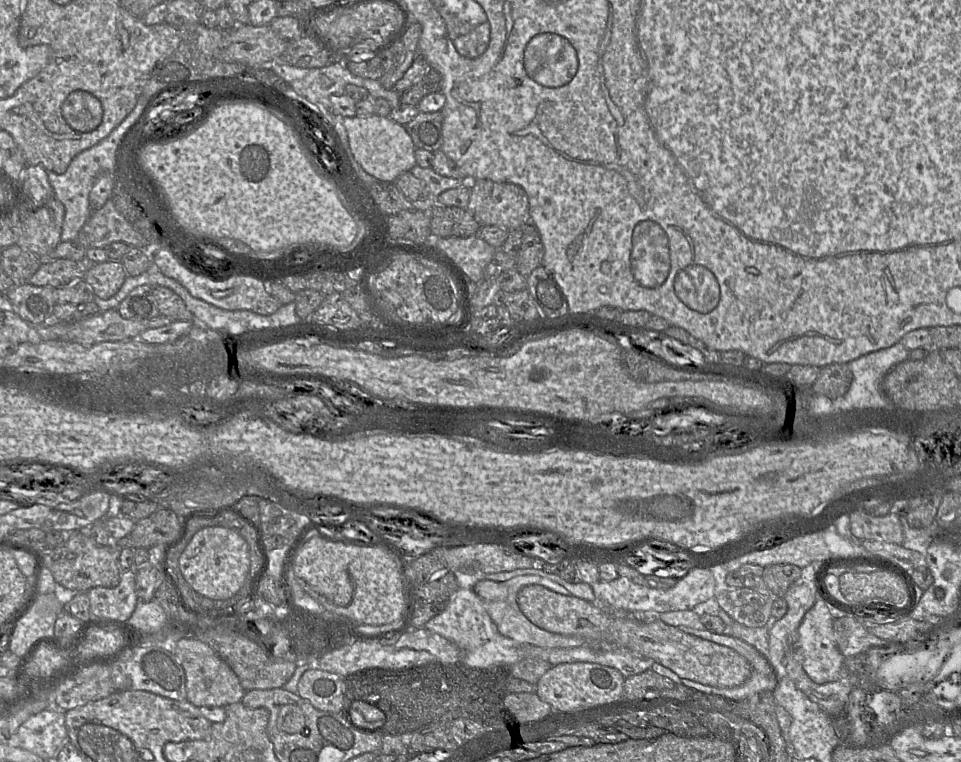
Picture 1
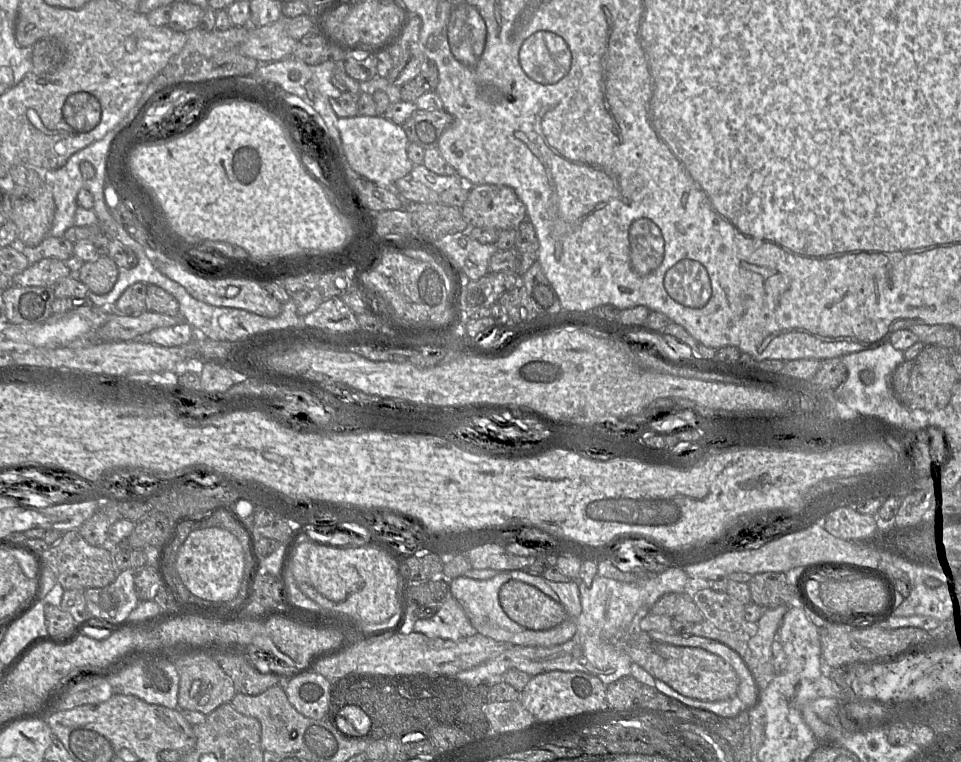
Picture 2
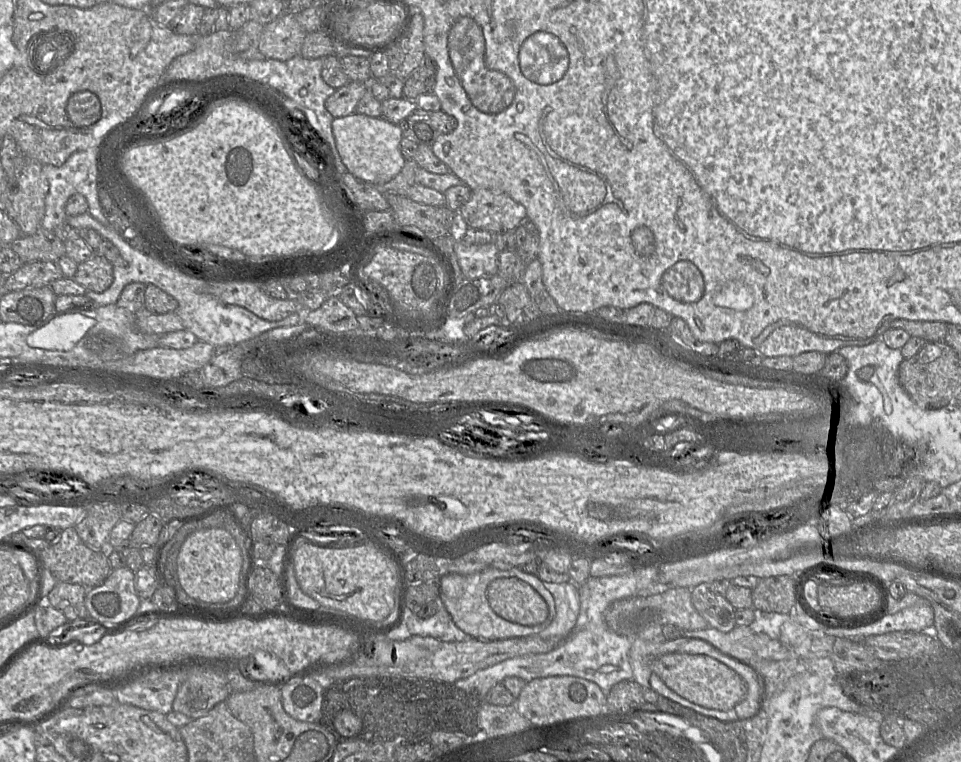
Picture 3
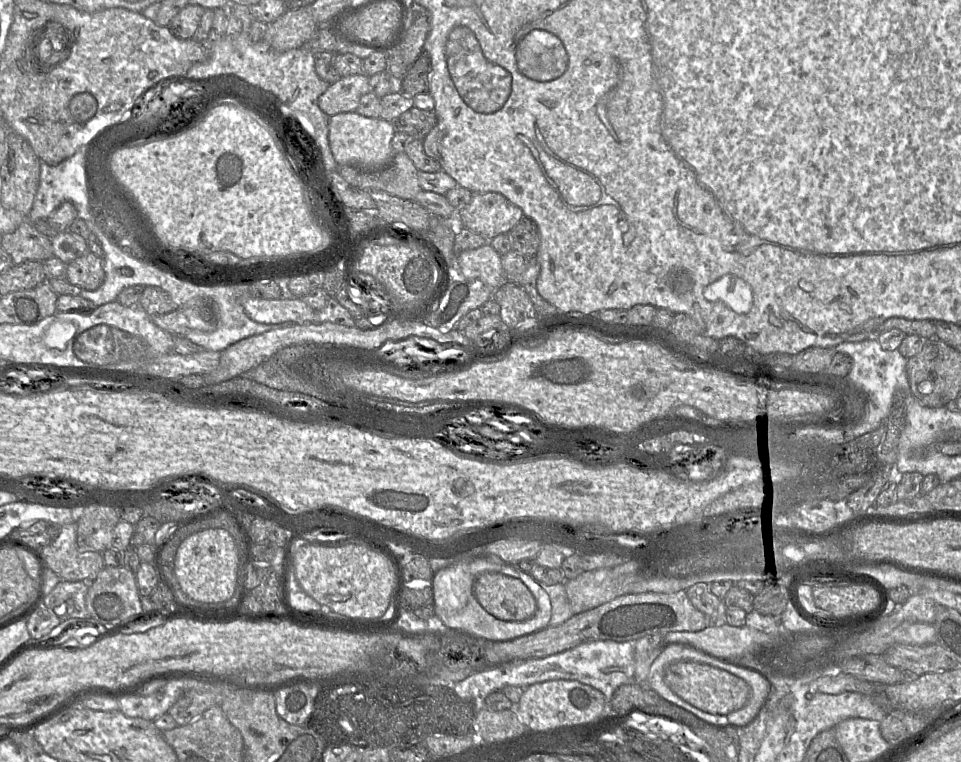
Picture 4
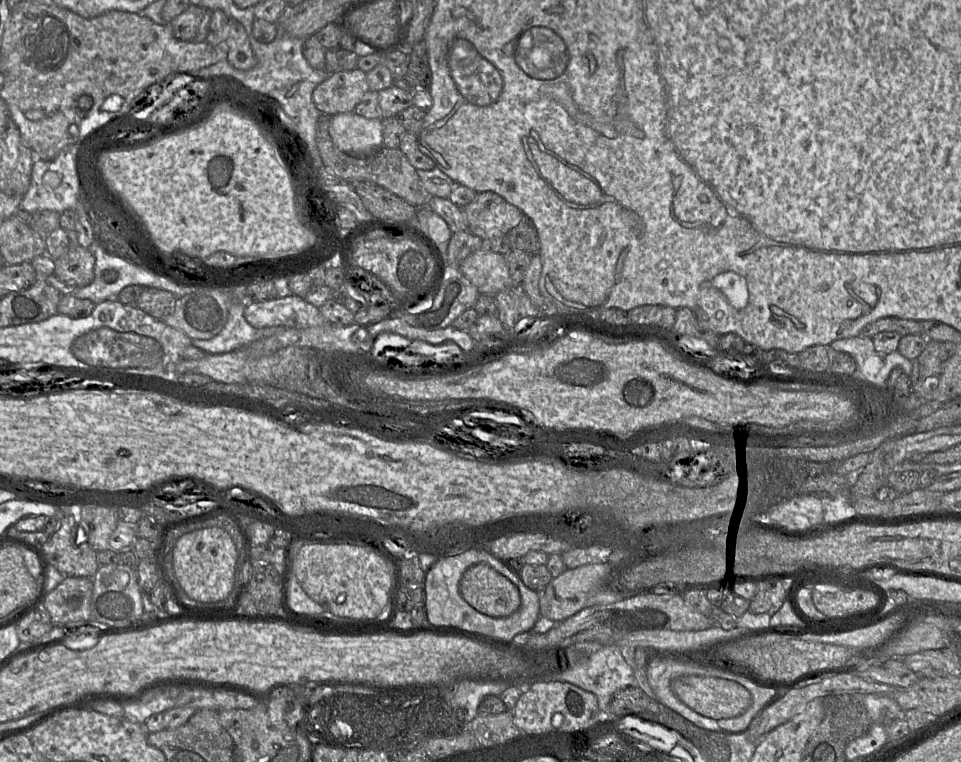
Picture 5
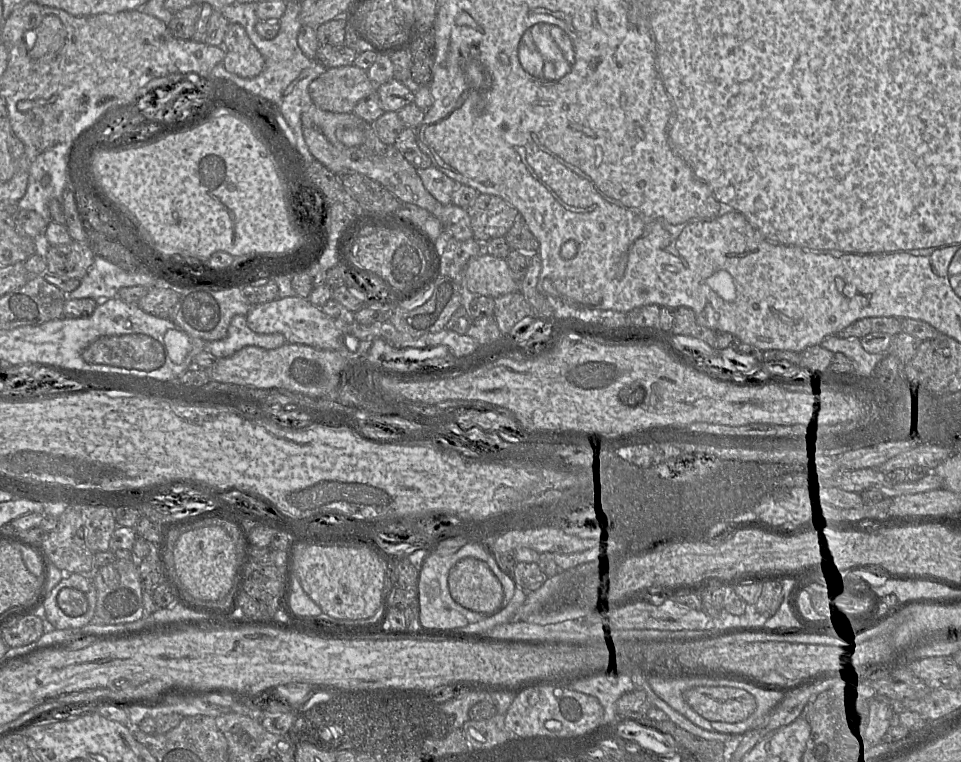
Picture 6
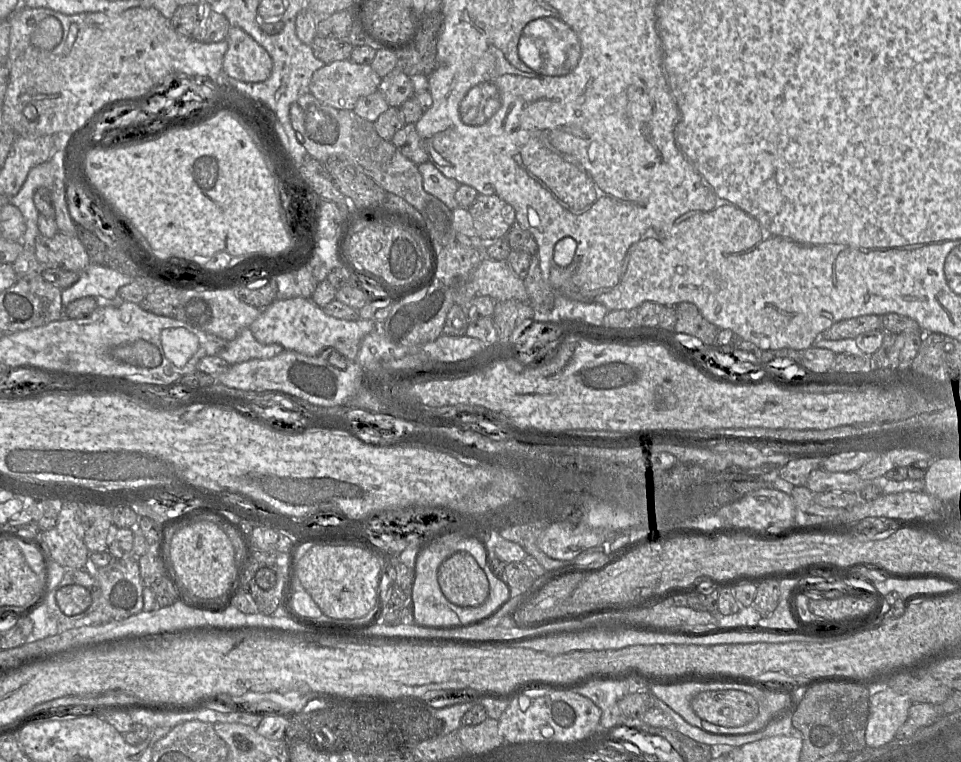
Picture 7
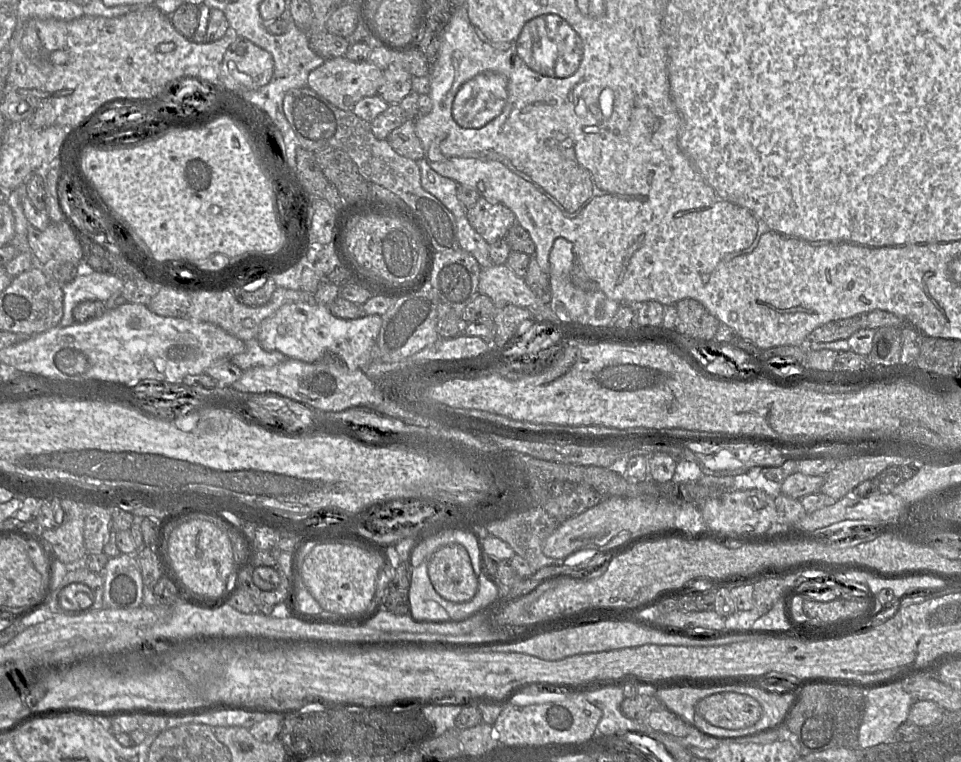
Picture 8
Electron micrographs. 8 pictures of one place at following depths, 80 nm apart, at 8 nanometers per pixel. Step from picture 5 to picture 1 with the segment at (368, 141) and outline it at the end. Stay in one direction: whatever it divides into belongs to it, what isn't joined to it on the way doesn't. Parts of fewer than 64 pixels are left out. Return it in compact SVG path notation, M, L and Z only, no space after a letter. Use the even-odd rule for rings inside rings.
M373 114L371 116L345 117L350 151L361 168L374 178L383 182L394 182L402 173L411 171L417 165L415 146L404 125L390 117Z

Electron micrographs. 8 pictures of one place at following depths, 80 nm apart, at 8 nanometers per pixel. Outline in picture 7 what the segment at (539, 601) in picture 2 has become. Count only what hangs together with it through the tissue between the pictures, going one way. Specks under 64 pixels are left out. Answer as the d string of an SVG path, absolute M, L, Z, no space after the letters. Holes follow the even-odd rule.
M467 552L447 557L438 568L437 580L446 599L460 607L480 606L489 595L484 570Z

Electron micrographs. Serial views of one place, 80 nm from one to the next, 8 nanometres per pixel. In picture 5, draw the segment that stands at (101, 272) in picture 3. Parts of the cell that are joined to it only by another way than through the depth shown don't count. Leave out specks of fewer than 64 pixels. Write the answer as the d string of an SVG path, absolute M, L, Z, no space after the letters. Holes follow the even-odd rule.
M79 245L54 260L54 275L58 278L78 287L86 286L93 281L95 258L90 250Z

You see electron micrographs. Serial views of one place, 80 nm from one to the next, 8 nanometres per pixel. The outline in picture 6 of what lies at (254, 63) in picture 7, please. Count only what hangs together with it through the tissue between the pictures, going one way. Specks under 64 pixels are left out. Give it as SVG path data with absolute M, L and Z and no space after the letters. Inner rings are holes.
M228 24L223 47L225 57L222 64L227 71L242 78L253 78L262 72L264 58L240 24Z

